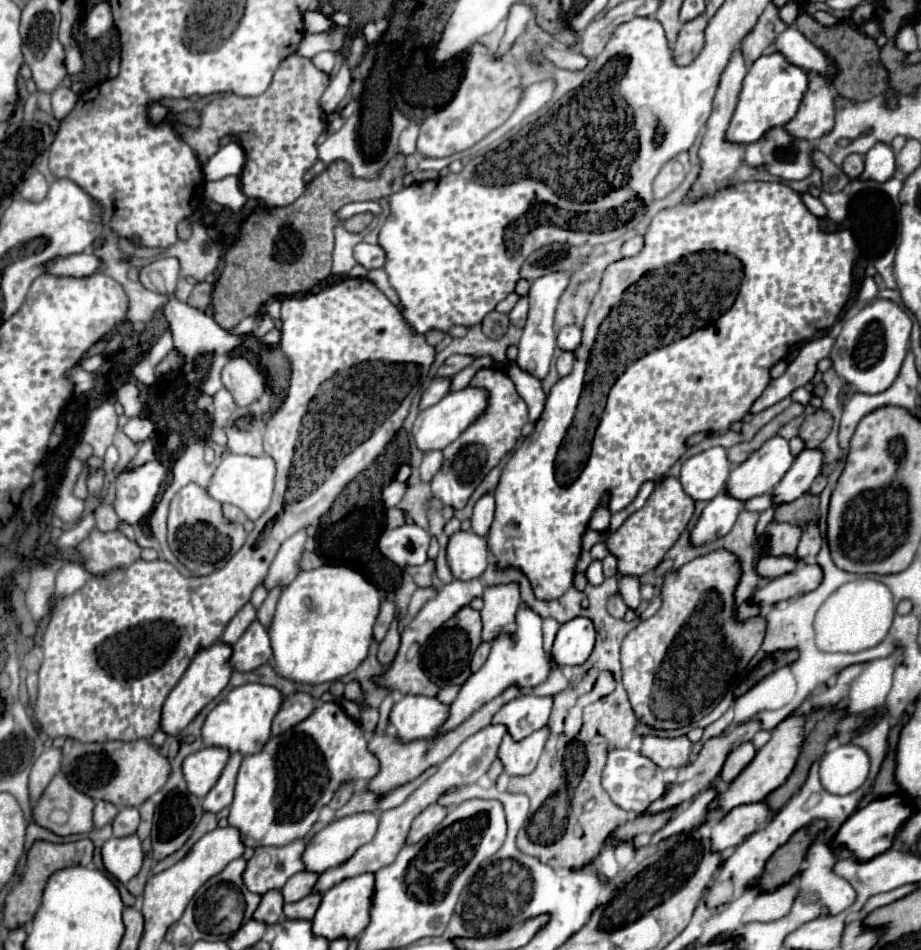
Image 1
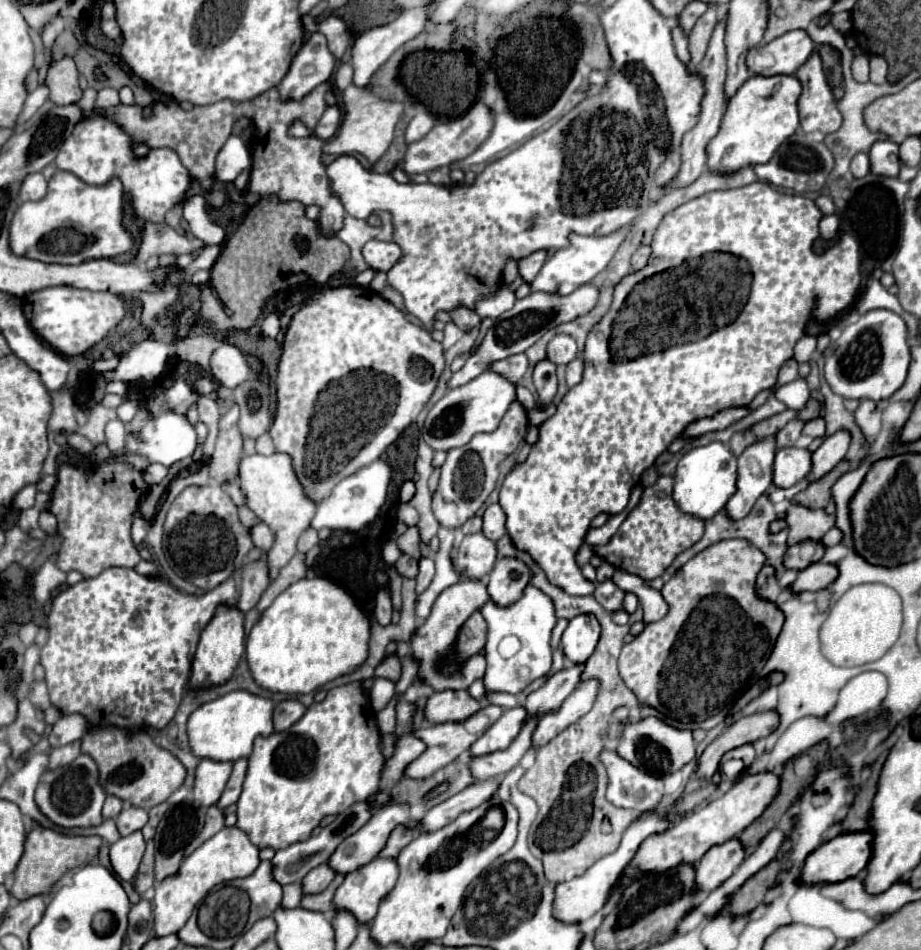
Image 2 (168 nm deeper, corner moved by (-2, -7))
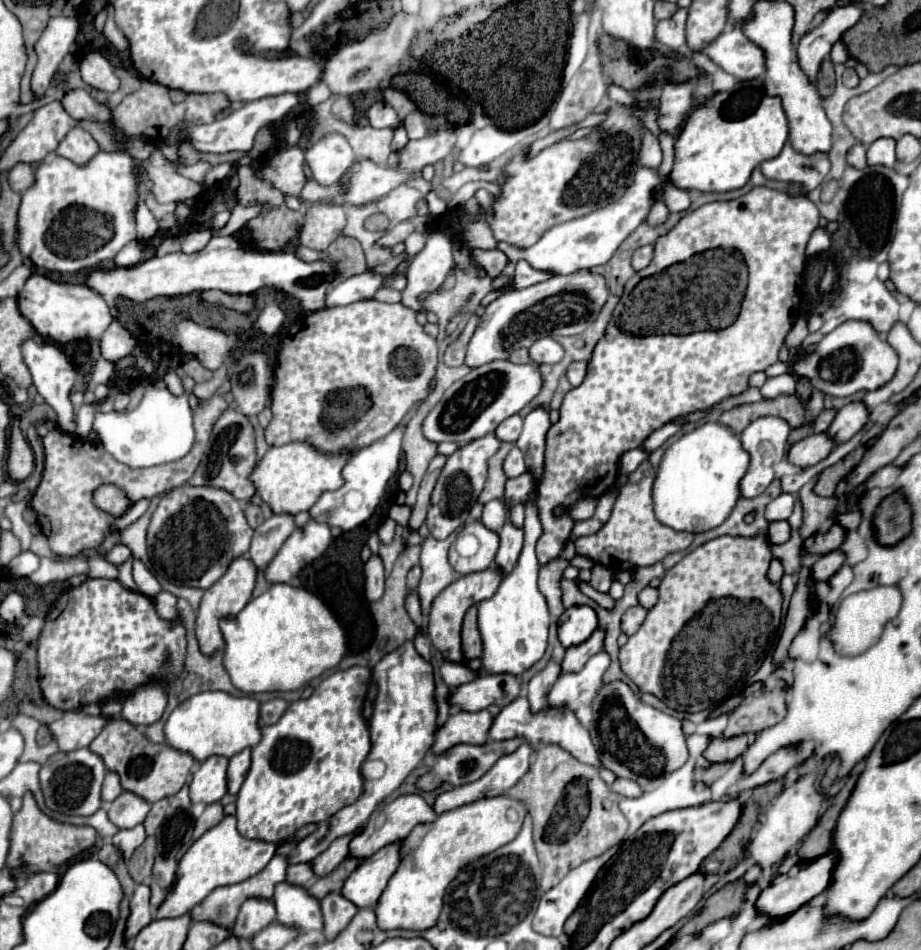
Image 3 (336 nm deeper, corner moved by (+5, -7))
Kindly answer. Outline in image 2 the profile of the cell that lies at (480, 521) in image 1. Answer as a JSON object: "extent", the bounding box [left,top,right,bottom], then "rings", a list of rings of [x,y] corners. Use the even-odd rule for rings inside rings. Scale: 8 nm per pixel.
{"extent":[483,503,505,541],"rings":[[[495,503],[495,505],[489,505],[483,513],[483,535],[491,541],[497,541],[505,535],[505,513],[503,509]]]}

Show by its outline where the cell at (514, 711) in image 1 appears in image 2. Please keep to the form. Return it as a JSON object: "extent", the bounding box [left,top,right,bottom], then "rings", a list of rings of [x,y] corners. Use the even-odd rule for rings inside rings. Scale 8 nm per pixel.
{"extent":[525,665,583,719],"rings":[[[573,665],[569,669],[563,669],[555,673],[551,679],[547,679],[547,683],[541,689],[527,695],[527,701],[525,701],[527,719],[543,717],[547,713],[557,713],[557,709],[563,705],[569,693],[577,687],[581,671],[583,671],[583,665]]]}

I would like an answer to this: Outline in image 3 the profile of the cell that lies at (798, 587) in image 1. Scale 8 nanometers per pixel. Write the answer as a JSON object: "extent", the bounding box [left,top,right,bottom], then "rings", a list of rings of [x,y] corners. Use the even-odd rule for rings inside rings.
{"extent":[812,549,844,581],"rings":[[[840,549],[820,555],[818,561],[812,565],[812,579],[814,581],[830,579],[842,567],[842,563],[844,563],[844,553]]]}

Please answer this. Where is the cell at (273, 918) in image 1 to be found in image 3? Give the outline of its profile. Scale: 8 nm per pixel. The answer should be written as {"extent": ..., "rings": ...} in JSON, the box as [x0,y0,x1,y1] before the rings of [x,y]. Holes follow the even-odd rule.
{"extent":[286,863,314,885],"rings":[[[296,863],[296,865],[290,865],[288,867],[288,873],[286,873],[286,881],[296,881],[296,885],[304,885],[308,881],[314,879],[314,871],[312,871],[312,863]]]}

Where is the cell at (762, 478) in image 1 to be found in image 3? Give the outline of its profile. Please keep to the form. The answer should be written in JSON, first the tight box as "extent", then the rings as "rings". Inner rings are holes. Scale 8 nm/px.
{"extent":[788,433,834,467],"rings":[[[812,433],[800,443],[792,445],[788,453],[788,461],[798,467],[812,467],[818,461],[826,459],[834,449],[834,439],[828,433]]]}

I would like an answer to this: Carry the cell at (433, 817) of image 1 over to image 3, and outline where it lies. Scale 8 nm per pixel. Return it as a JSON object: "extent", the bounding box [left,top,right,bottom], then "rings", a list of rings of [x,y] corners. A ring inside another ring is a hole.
{"extent":[434,741,536,815],"rings":[[[524,741],[516,751],[502,755],[496,761],[496,765],[486,775],[482,775],[478,781],[438,795],[438,799],[434,803],[436,813],[440,815],[444,811],[456,809],[466,803],[474,803],[484,797],[504,795],[508,789],[512,789],[520,781],[520,777],[524,777],[528,773],[530,761],[534,755],[536,755],[536,751],[532,749],[532,745]]]}

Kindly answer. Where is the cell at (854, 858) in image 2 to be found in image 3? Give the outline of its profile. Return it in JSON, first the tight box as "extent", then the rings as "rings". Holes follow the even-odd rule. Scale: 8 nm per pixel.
{"extent":[756,853,836,919],"rings":[[[826,853],[822,857],[818,857],[816,861],[808,863],[802,861],[798,865],[794,865],[786,875],[778,875],[758,897],[756,901],[756,909],[770,917],[770,919],[784,919],[788,915],[792,915],[794,911],[798,911],[804,903],[808,903],[810,899],[814,899],[816,895],[820,895],[822,891],[828,889],[830,879],[832,879],[832,869],[836,863],[836,855],[834,853]]]}

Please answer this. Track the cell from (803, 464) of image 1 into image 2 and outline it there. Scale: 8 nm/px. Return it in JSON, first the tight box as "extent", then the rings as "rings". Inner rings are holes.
{"extent":[807,431,849,481],"rings":[[[837,431],[831,437],[825,437],[823,445],[813,453],[811,457],[811,471],[807,475],[809,481],[819,481],[823,475],[827,475],[847,453],[849,447],[849,433]]]}

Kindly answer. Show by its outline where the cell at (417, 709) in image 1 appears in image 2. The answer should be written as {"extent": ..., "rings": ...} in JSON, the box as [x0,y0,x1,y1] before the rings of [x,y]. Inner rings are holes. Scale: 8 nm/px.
{"extent":[423,691,479,723],"rings":[[[443,691],[427,699],[423,715],[429,723],[455,723],[465,721],[479,709],[479,701],[469,697],[467,691]]]}

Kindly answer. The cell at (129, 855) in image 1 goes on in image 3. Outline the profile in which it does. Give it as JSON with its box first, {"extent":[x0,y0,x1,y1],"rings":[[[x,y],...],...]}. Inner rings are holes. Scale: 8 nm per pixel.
{"extent":[114,825,146,859],"rings":[[[136,825],[132,829],[122,829],[114,835],[114,845],[124,853],[124,857],[128,859],[136,847],[140,847],[146,839],[146,831],[144,825]]]}

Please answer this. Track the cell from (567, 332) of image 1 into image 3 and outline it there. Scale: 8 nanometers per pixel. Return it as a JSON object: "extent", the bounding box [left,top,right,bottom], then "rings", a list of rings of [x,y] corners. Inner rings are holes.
{"extent":[530,337,564,365],"rings":[[[544,337],[530,347],[530,359],[532,359],[532,363],[538,363],[538,365],[558,363],[562,359],[562,355],[564,355],[562,347],[552,337]]]}

